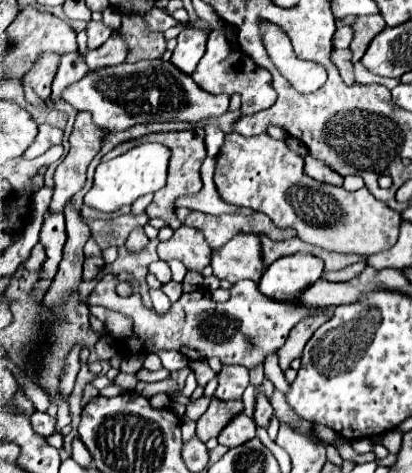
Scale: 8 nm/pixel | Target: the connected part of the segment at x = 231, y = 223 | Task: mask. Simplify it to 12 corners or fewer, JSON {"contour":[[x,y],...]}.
{"contour":[[191,211],[183,221],[203,233],[213,251],[239,233],[273,241],[295,237],[277,229],[263,213],[205,215]]}

